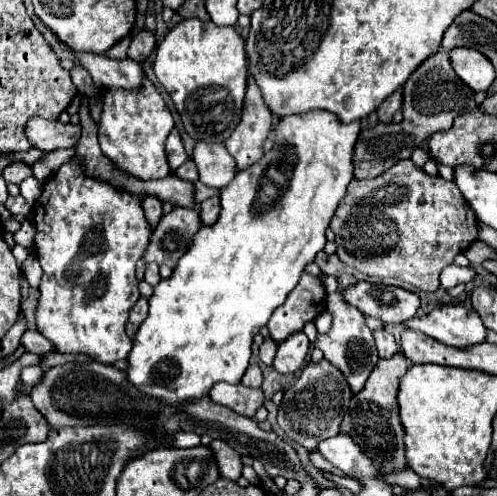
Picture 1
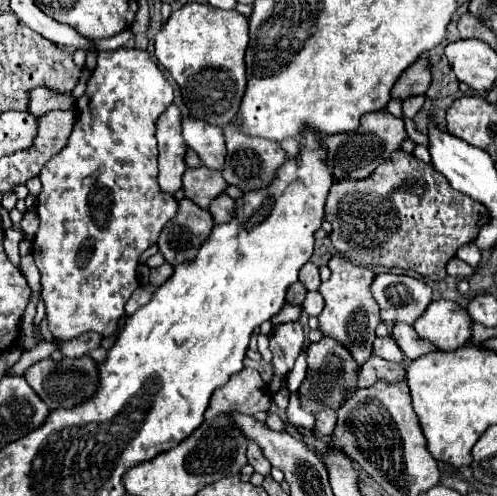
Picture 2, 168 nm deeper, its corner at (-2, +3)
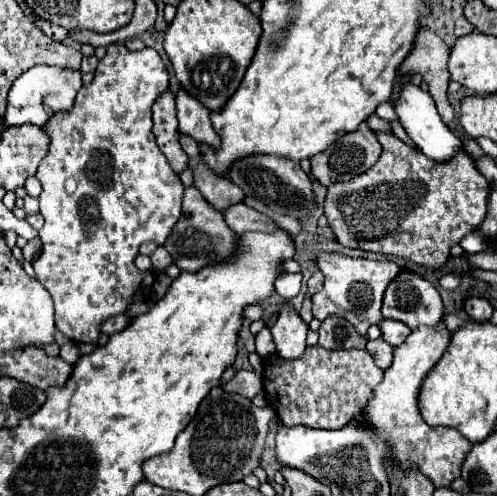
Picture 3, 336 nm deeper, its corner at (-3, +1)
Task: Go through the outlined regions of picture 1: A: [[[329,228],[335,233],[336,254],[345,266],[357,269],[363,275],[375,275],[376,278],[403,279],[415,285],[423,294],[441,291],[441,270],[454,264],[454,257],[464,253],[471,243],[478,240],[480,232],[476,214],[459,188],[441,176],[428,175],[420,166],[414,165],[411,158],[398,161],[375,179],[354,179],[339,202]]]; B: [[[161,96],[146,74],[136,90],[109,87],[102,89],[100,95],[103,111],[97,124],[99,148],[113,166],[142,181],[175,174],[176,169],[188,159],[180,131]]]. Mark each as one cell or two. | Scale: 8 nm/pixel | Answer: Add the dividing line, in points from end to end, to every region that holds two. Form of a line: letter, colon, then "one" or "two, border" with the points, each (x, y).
A: one
B: two, border (174, 126), (164, 142), (165, 157), (171, 173)

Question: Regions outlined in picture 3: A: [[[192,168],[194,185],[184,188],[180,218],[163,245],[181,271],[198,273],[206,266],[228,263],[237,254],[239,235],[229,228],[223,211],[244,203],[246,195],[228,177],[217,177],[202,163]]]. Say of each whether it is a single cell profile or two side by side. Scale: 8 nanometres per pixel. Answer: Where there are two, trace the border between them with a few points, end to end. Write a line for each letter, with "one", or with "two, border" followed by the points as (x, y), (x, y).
A: two, border (192, 185), (211, 205), (222, 211)

